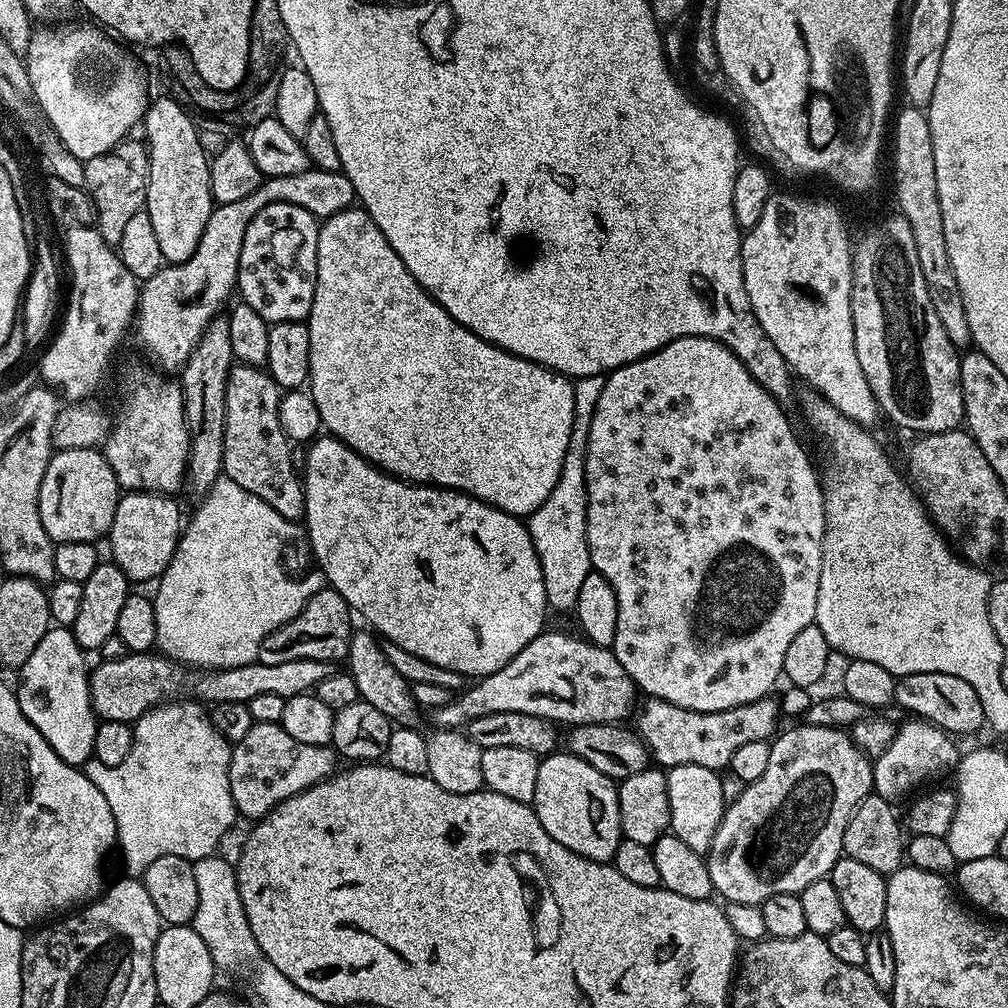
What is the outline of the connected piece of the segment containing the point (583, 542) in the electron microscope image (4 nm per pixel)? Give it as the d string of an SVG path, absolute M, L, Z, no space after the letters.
M590 375L579 377L574 383L574 422L570 430L570 442L566 446L566 458L562 458L562 470L550 498L527 517L528 533L534 542L538 562L542 566L542 578L546 586L549 609L575 609L578 589L586 574L594 571L590 562L586 518L588 517L588 491L586 490L586 450L590 438L590 426L601 397L605 377Z

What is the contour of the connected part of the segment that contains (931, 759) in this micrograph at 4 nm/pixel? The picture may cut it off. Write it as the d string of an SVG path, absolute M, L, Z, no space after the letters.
M919 718L906 720L897 727L890 746L886 746L883 754L875 757L872 765L872 787L875 795L893 802L899 802L903 796L911 797L917 790L936 782L931 780L946 775L948 771L951 773L962 757L962 749L960 750L952 741L955 739L944 729L931 724L929 720Z

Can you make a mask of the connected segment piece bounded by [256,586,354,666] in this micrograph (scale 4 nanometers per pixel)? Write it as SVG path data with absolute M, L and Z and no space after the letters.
M330 586L320 589L318 594L314 594L306 602L306 606L290 622L286 622L278 630L274 630L266 638L262 638L262 646L258 650L256 660L262 664L275 666L277 662L294 662L294 658L314 658L315 660L327 660L336 662L336 659L347 657L348 643L354 631L353 613L348 607L348 603Z

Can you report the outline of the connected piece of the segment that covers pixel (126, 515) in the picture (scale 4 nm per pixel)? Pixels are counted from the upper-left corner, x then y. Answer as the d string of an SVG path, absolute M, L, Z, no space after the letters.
M128 492L121 495L118 506L114 510L114 522L108 531L106 543L112 547L111 563L118 565L128 575L129 581L155 581L170 566L182 535L180 508L172 500L175 499L163 492Z

